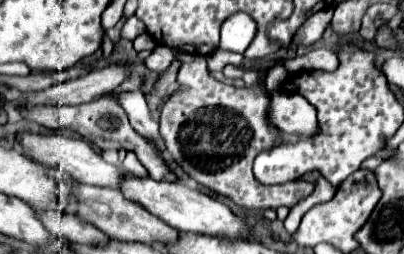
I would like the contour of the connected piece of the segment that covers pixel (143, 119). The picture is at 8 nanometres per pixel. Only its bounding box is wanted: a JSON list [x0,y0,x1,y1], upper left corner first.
[120,90,166,154]

